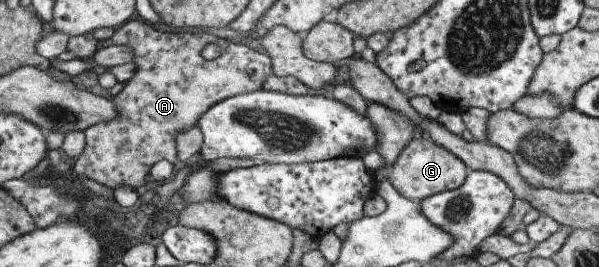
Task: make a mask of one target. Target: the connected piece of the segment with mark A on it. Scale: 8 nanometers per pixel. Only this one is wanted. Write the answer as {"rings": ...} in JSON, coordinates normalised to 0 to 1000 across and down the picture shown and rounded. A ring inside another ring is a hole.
{"rings":[[[232,71],[212,75],[192,109],[182,146],[162,154],[159,180],[182,169],[209,172],[219,187],[217,236],[224,240],[224,270],[212,303],[192,330],[190,356],[184,367],[194,408],[194,434],[140,483],[140,554],[122,599],[120,633],[132,667],[147,663],[187,712],[199,697],[212,697],[220,712],[242,689],[249,697],[249,633],[255,610],[269,596],[282,603],[287,618],[295,607],[297,502],[326,472],[336,427],[357,386],[396,352],[436,333],[437,303],[454,273],[449,217],[432,191],[342,120],[302,120],[289,131],[287,116],[279,112],[272,124],[265,116],[265,101],[255,101]],[[344,161],[357,161],[367,184],[367,206],[352,228],[344,228],[332,206]]]}

